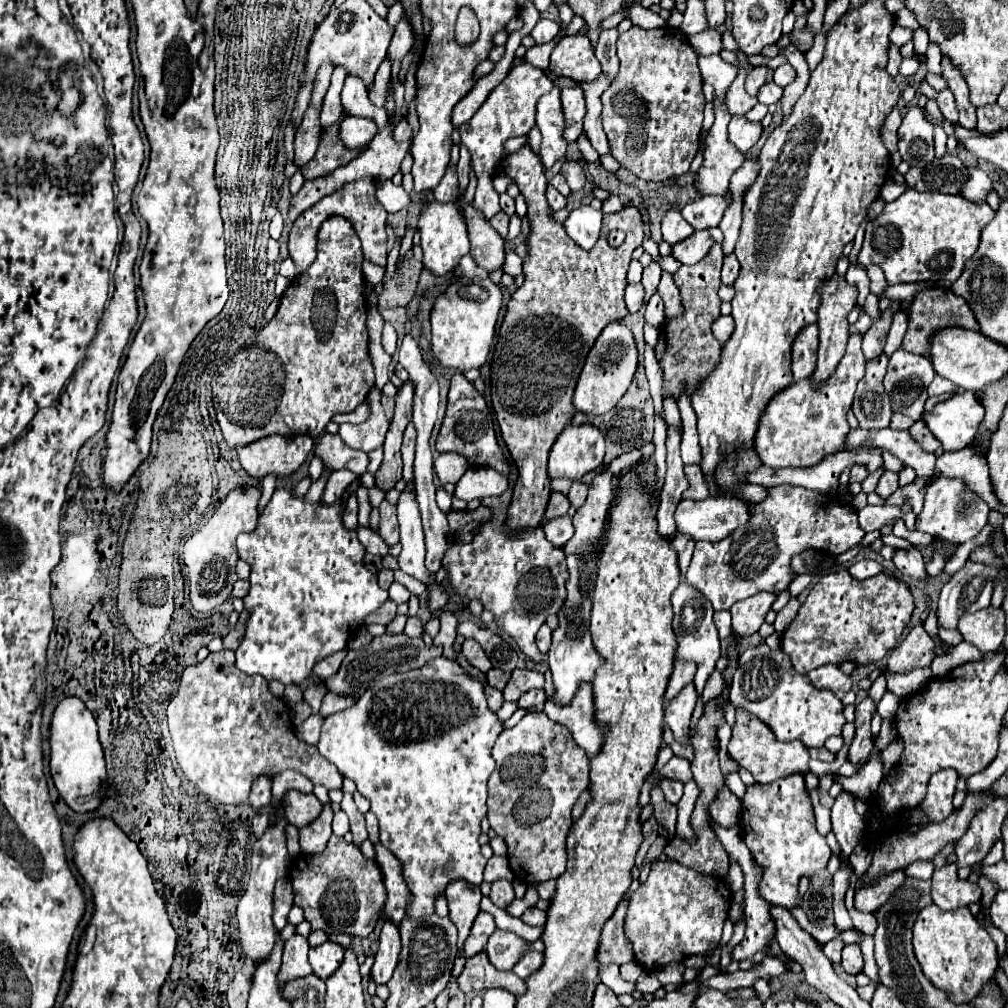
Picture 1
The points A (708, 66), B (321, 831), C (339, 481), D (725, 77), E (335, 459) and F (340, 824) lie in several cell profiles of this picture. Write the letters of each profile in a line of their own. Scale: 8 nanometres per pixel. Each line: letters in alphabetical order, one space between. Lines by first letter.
A D
B
C
E
F

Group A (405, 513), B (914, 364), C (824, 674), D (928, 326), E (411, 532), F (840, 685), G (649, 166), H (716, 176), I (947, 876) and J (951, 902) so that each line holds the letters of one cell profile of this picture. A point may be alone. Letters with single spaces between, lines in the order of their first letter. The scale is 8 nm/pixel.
A E
B
C F
D
G
H
I J

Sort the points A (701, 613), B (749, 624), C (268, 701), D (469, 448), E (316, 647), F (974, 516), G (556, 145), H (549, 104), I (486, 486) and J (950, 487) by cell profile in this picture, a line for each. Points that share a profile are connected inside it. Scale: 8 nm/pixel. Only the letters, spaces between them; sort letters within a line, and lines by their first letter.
A
B
C
D
E
F J
G H
I

